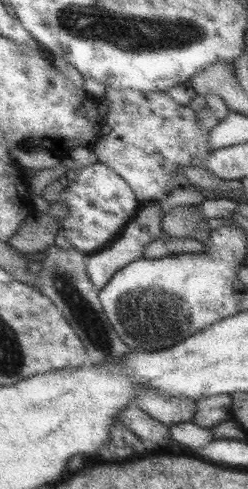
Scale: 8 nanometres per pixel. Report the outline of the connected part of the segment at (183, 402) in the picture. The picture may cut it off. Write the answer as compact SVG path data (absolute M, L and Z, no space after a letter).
M141 385L137 387L137 392L139 395L135 397L136 405L167 427L192 421L195 416L196 402L193 399L157 395L149 389L143 389Z

